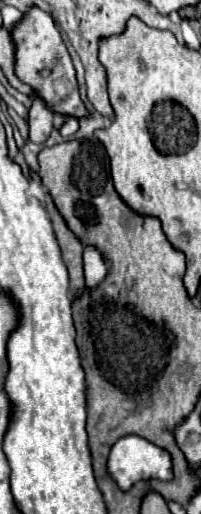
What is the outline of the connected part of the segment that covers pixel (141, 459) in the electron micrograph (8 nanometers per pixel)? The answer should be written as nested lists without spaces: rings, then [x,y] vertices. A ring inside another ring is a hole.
[[[137,434],[123,436],[113,444],[107,468],[123,492],[139,480],[173,480],[171,454]]]

